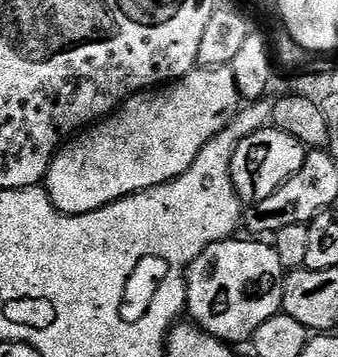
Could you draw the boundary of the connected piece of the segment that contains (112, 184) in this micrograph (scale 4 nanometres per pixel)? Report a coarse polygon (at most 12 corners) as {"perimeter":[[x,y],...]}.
{"perimeter":[[231,66],[139,91],[61,146],[85,215],[186,173],[241,114]]}

